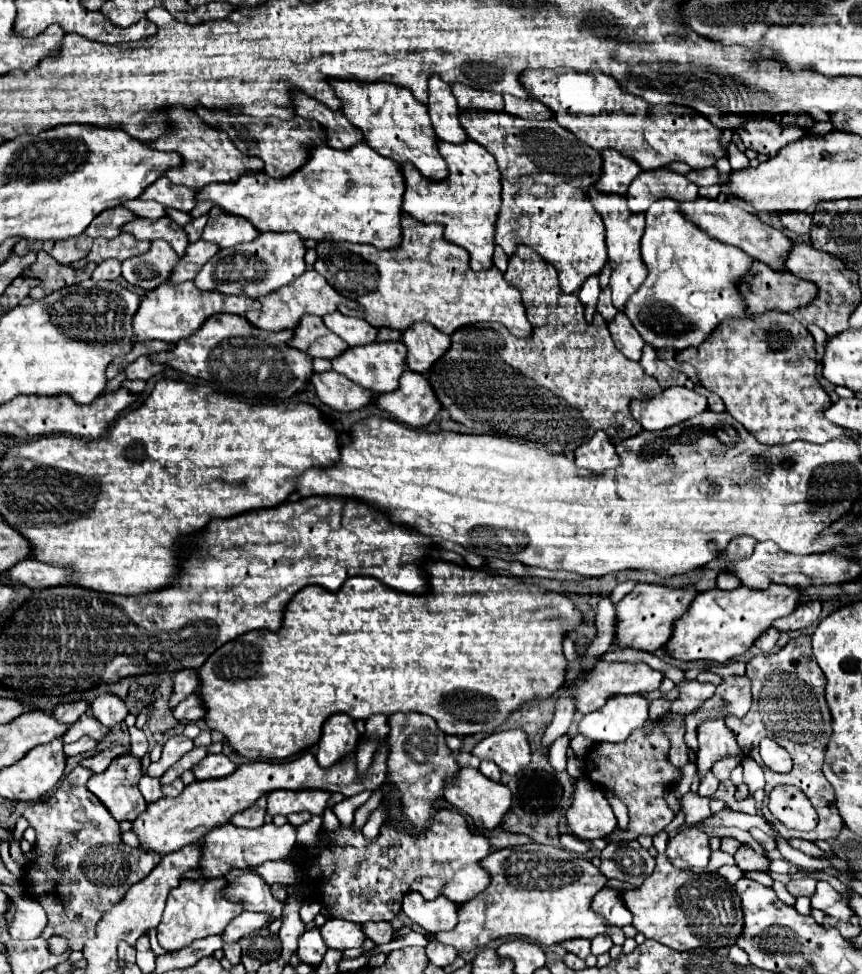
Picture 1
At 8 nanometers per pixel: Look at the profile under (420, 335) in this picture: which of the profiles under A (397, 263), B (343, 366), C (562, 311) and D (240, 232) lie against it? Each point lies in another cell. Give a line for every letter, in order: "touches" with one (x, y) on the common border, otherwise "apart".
A: touches (428, 323)
B: touches (405, 352)
C: touches (441, 355)
D: apart

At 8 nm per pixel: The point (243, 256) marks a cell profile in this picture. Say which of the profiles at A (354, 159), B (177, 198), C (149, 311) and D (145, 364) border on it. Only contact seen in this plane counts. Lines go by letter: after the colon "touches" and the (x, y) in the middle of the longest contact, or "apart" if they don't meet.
A: touches (284, 231)
B: apart
C: touches (218, 292)
D: apart

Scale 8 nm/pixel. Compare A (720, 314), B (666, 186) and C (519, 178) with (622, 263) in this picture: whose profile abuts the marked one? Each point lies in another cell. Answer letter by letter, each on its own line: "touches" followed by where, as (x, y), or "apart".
A: touches (642, 261)
B: touches (631, 209)
C: touches (602, 219)

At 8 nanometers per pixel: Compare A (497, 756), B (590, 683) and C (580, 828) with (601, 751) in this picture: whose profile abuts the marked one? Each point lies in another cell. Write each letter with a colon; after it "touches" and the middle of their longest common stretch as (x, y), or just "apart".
A: apart
B: apart
C: touches (594, 783)

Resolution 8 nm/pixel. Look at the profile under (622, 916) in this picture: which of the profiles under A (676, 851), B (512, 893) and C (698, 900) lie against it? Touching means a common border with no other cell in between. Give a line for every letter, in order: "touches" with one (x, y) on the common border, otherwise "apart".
A: apart
B: touches (601, 915)
C: touches (626, 907)

